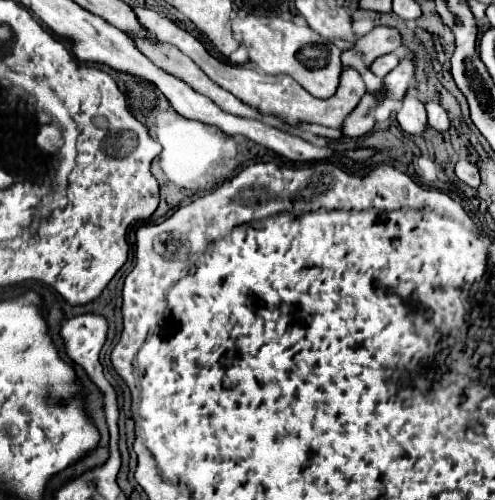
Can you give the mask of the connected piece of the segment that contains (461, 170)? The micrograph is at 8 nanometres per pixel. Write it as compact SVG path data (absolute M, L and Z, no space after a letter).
M461 159L461 161L455 165L455 175L457 175L459 181L467 183L469 187L479 187L479 169L477 169L473 163Z

